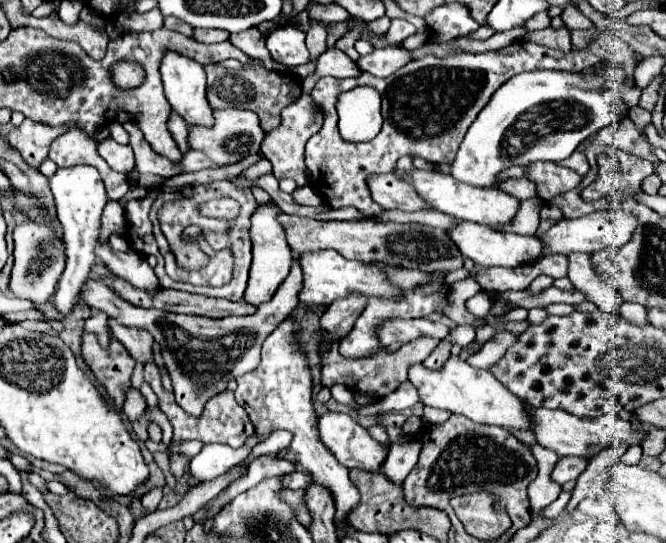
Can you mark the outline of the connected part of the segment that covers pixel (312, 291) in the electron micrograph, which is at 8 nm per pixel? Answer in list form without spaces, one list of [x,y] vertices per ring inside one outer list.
[[[332,249],[300,253],[298,263],[300,263],[302,273],[304,273],[304,281],[302,281],[302,289],[300,289],[300,297],[298,297],[302,303],[330,305],[334,299],[346,297],[346,295],[350,295],[354,291],[364,293],[368,297],[398,297],[402,293],[402,289],[388,285],[386,275],[380,273],[378,269],[368,267],[362,261],[348,261],[348,259],[344,259],[340,253],[336,253]]]

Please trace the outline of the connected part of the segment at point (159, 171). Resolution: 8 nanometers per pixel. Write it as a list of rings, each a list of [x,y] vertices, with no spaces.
[[[134,119],[124,121],[124,129],[130,135],[130,147],[136,157],[136,171],[138,173],[154,173],[154,175],[162,175],[162,177],[178,175],[178,171],[174,171],[176,169],[174,163],[170,163],[168,159],[164,159],[152,151],[152,147],[144,139],[144,135],[140,133],[140,127],[136,125]]]

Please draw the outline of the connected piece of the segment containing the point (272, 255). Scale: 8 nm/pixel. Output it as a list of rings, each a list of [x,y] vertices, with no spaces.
[[[260,203],[252,215],[252,227],[250,227],[250,241],[252,241],[252,267],[250,267],[250,279],[248,279],[248,287],[244,293],[244,299],[252,305],[260,305],[272,299],[274,291],[278,289],[278,285],[288,277],[290,273],[290,265],[294,261],[292,257],[292,249],[288,247],[286,241],[286,233],[284,228],[278,222],[280,215],[280,207],[270,203]]]

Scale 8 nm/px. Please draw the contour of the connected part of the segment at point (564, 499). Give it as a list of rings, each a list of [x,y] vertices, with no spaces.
[[[560,493],[560,497],[554,501],[554,503],[550,503],[546,509],[542,509],[542,517],[544,519],[556,519],[560,513],[562,513],[562,509],[566,507],[566,503],[568,503],[568,499],[570,499],[570,493]]]

